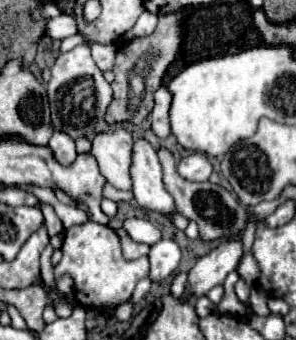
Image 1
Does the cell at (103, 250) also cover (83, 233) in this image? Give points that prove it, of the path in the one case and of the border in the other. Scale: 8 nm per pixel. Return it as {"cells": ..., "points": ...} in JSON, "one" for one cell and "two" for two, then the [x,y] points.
{"cells":"one","points":[[93,242]]}

